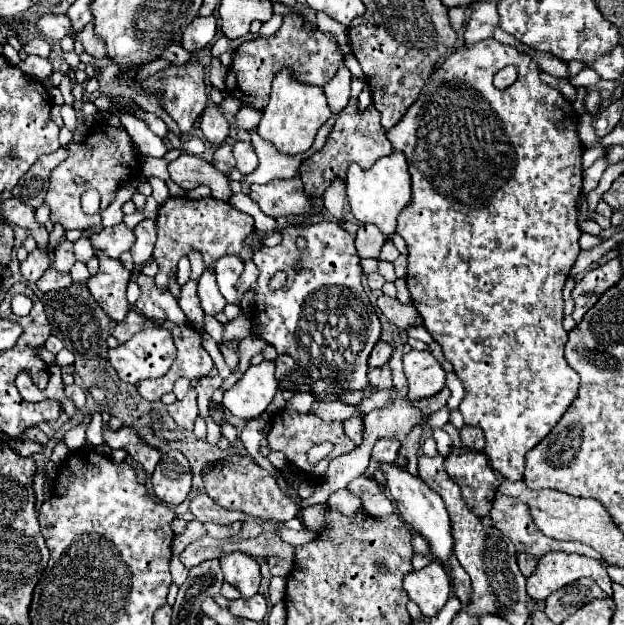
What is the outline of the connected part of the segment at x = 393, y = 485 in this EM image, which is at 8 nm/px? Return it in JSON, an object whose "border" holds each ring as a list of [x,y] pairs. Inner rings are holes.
{"border":[[[381,462],[379,468],[385,476],[385,486],[391,492],[393,502],[399,508],[399,514],[403,516],[403,520],[415,532],[419,532],[421,536],[425,536],[429,540],[429,548],[439,560],[447,560],[453,554],[453,540],[451,540],[453,536],[451,536],[451,522],[449,522],[441,496],[437,496],[419,476],[413,476],[413,474],[397,468],[393,462]]]}

